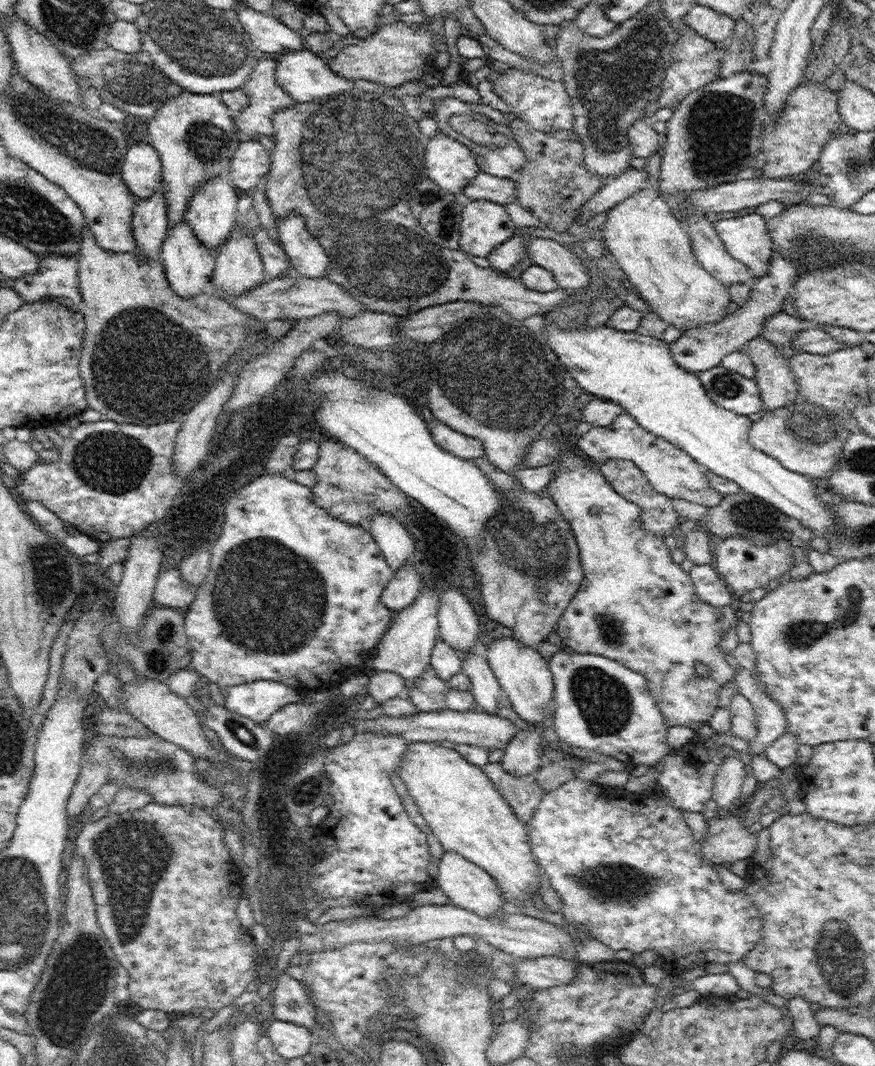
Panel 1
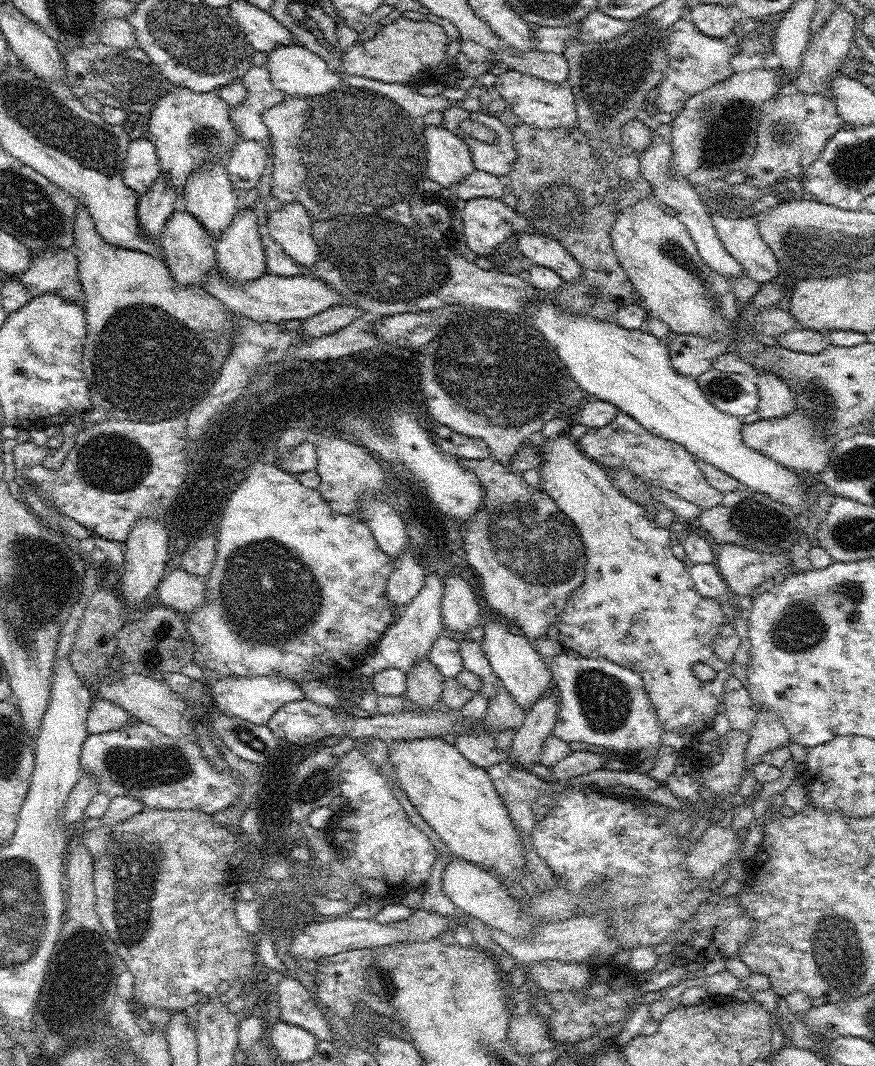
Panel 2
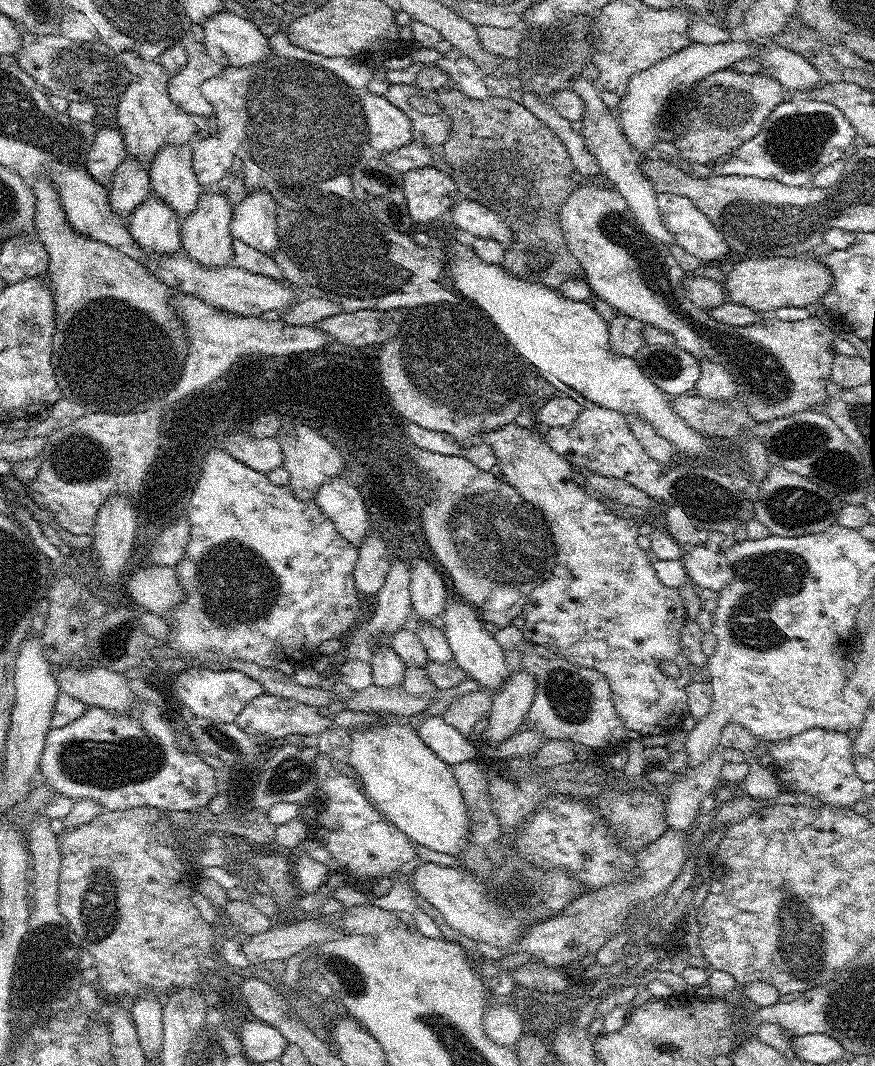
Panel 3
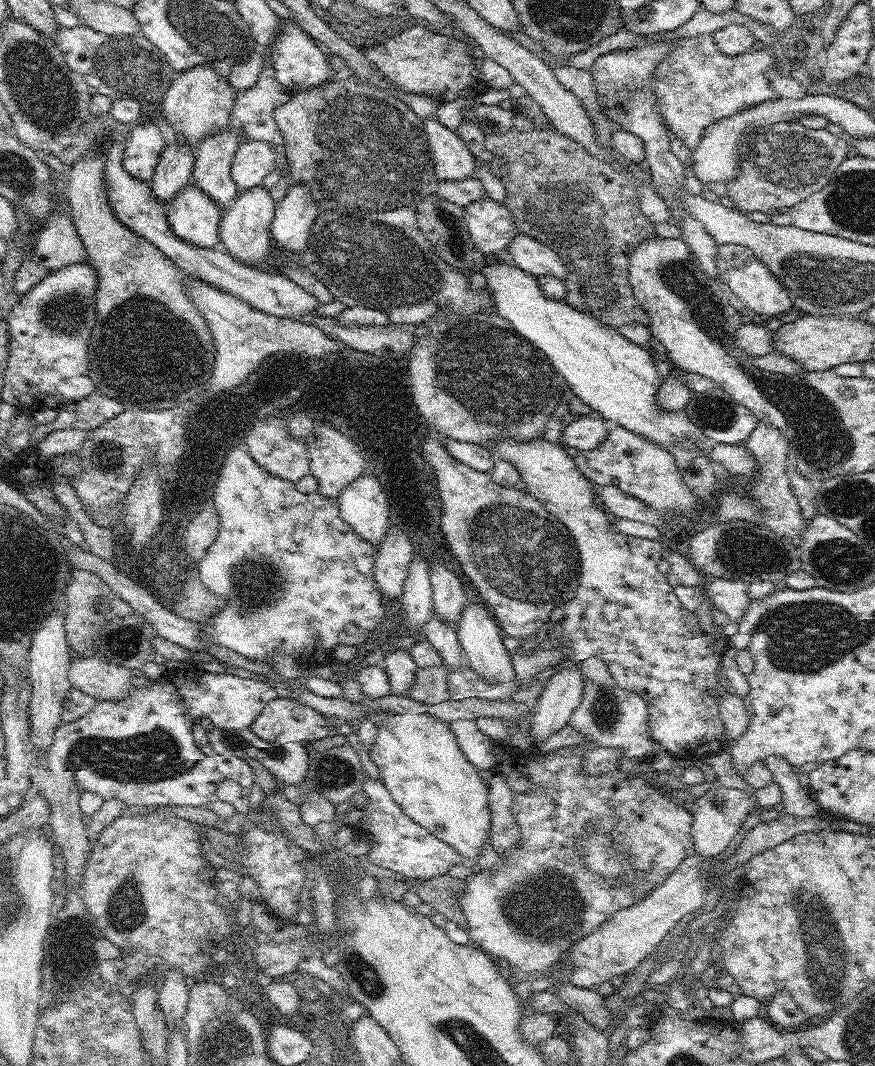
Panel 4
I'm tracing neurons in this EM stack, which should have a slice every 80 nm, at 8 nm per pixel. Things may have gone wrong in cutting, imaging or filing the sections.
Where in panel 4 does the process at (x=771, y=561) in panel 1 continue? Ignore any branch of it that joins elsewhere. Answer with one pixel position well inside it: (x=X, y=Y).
(x=731, y=597)

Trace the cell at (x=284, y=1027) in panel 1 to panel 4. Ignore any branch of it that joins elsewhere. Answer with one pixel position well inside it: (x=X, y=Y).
(x=288, y=1047)

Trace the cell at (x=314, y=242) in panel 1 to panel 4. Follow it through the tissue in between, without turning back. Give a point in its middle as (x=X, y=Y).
(x=294, y=215)

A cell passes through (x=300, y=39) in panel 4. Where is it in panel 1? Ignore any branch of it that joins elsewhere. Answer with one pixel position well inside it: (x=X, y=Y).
(x=305, y=76)

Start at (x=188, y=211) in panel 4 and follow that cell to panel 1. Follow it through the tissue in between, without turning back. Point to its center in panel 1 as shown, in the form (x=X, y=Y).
(x=190, y=266)

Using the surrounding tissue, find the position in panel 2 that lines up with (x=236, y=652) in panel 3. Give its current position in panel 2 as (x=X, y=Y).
(x=271, y=656)

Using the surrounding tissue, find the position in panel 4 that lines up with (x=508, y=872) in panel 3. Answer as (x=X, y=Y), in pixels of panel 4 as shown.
(x=537, y=884)

